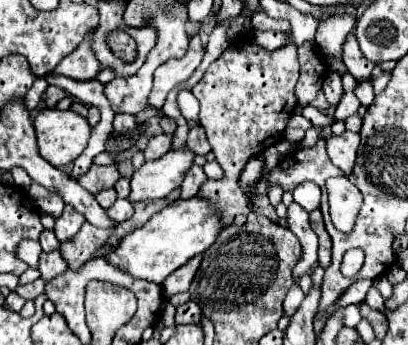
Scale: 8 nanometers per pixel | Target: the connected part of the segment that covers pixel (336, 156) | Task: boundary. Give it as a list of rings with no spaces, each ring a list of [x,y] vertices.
[[[344,132],[342,136],[332,136],[326,140],[326,150],[334,166],[338,166],[342,172],[350,174],[356,160],[356,150],[360,144],[360,136],[356,132]]]

